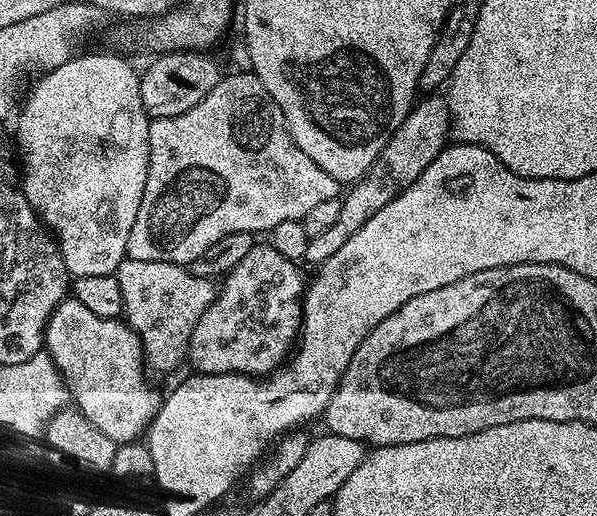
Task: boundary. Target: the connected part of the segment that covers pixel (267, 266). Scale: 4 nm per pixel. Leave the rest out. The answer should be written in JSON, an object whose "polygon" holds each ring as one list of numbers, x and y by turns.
{"polygon":[[265,242,255,244,243,261,222,279,216,298,192,331,187,353,188,363,194,367,192,369,199,374,243,373,260,378,280,368,296,345,301,330,307,280,299,268,296,261,283,257,272,245]]}

